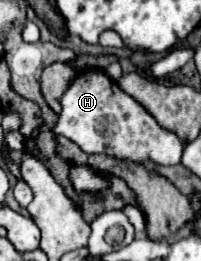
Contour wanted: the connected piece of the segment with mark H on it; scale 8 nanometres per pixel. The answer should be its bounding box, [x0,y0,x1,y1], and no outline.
[56,70,184,166]

